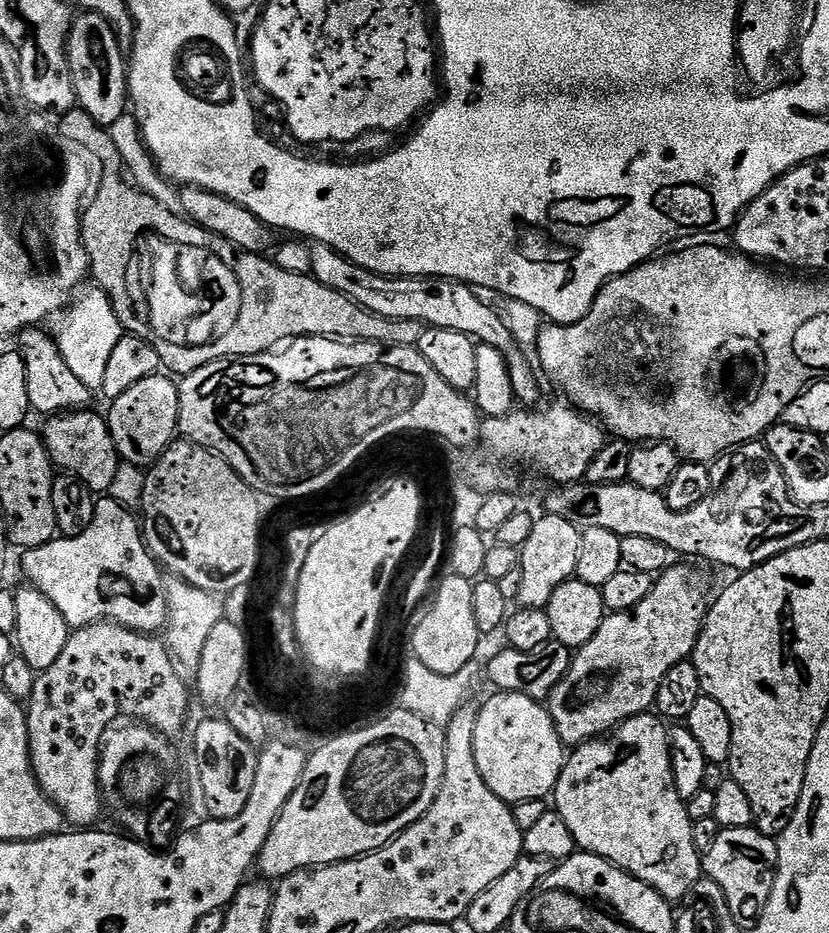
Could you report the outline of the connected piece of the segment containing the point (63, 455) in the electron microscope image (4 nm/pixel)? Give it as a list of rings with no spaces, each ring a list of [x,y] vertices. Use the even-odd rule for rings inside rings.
[[[93,410],[65,412],[57,414],[47,421],[42,431],[44,447],[47,448],[52,463],[57,469],[71,474],[87,486],[93,494],[109,491],[114,476],[122,463],[118,450],[112,441],[107,419]]]

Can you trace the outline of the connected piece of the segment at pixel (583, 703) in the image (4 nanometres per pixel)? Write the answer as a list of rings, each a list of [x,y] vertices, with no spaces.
[[[669,567],[653,583],[650,594],[629,612],[613,612],[605,615],[602,626],[590,642],[583,644],[573,655],[566,674],[548,695],[546,707],[552,715],[560,740],[565,746],[584,744],[595,740],[635,716],[643,716],[655,705],[658,685],[674,666],[685,663],[691,657],[694,646],[704,627],[706,600],[700,576],[692,568]]]

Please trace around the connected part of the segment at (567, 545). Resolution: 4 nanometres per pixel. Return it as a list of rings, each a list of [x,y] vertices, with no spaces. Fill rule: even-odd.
[[[541,515],[533,523],[530,538],[520,549],[520,573],[522,574],[522,587],[518,589],[518,598],[515,603],[522,608],[547,609],[550,598],[554,598],[554,590],[562,586],[565,580],[575,577],[578,566],[578,542],[581,529],[575,528],[566,518]]]

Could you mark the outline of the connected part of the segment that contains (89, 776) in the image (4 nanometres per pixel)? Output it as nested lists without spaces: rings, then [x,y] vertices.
[[[111,622],[87,624],[85,628],[75,629],[69,635],[62,654],[58,654],[54,666],[37,675],[32,697],[26,702],[28,758],[38,786],[69,825],[80,830],[87,829],[95,825],[92,823],[102,813],[100,749],[106,733],[117,723],[115,720],[119,716],[129,716],[129,721],[154,728],[161,734],[179,733],[184,728],[188,690],[180,675],[181,669],[168,652],[163,639]]]

